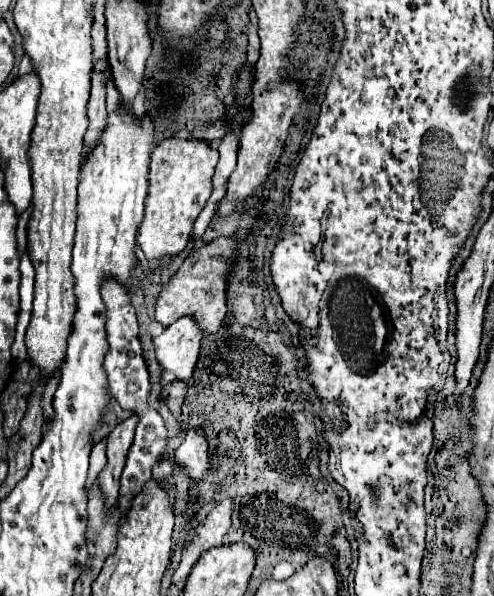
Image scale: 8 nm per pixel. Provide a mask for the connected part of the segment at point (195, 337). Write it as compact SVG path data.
M180 317L162 335L154 337L154 349L162 369L172 371L180 381L188 381L200 359L204 331L194 317Z

